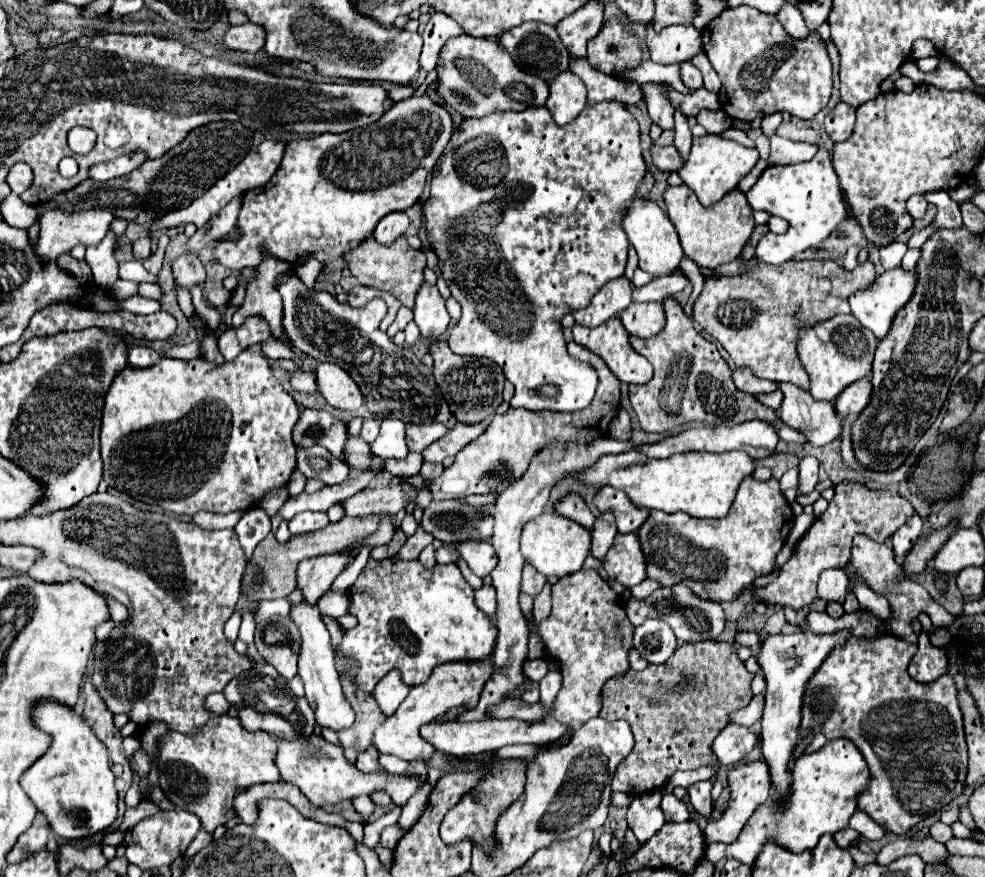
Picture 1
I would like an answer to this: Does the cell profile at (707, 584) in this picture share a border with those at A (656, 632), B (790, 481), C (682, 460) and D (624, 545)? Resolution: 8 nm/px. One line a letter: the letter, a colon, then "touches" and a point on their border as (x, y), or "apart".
A: apart
B: touches (782, 493)
C: touches (705, 518)
D: touches (644, 554)

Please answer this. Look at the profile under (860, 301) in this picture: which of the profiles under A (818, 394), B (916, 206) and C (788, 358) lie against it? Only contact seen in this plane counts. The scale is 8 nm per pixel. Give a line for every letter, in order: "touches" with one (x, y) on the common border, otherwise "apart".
A: touches (864, 326)
B: apart
C: touches (857, 292)

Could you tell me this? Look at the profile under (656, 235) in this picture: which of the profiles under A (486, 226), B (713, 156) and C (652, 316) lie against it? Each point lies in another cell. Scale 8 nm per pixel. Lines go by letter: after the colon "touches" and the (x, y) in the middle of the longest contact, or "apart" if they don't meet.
A: touches (623, 220)
B: apart
C: apart

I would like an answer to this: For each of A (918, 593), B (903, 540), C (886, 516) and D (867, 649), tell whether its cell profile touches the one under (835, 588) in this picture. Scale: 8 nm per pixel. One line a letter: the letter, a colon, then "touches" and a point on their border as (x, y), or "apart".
A: touches (846, 575)
B: apart
C: touches (820, 575)
D: apart

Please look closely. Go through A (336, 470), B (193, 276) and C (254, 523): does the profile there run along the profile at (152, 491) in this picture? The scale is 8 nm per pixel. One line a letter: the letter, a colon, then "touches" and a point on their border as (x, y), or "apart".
A: touches (296, 457)
B: apart
C: touches (251, 508)

